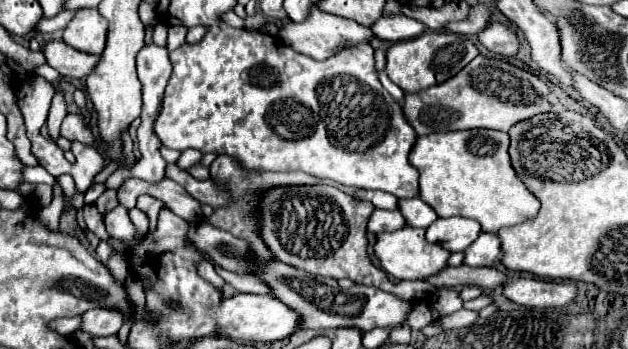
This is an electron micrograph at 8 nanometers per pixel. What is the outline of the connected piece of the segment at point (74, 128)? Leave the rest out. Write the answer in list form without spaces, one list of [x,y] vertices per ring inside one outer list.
[[[67,114],[65,120],[63,120],[60,127],[60,135],[65,136],[67,140],[79,140],[79,142],[85,142],[89,146],[93,146],[95,138],[91,138],[91,132],[85,124],[85,120],[77,114]]]

